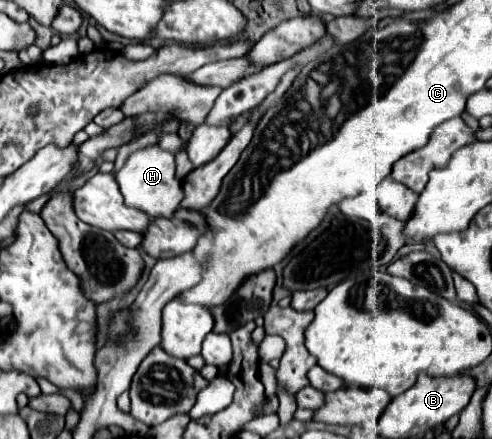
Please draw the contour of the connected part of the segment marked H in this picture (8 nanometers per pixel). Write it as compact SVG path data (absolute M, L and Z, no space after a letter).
M147 146L133 152L127 164L119 172L115 172L115 178L121 186L125 204L143 210L151 218L173 216L181 200L185 198L185 194L181 192L181 182L175 178L175 156L161 146Z

